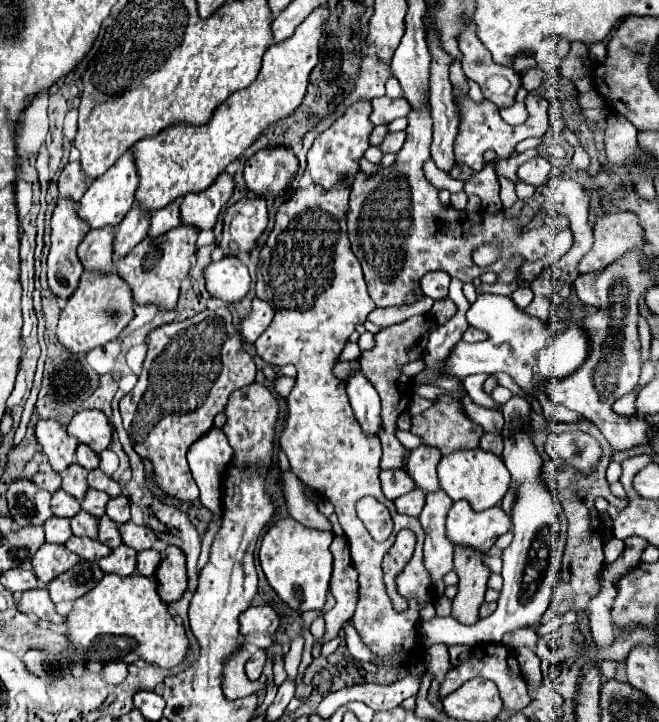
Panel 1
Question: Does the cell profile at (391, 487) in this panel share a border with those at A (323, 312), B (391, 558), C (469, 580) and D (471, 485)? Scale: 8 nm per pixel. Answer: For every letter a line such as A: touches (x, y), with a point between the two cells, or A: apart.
A: touches (381, 488)
B: apart
C: apart
D: apart

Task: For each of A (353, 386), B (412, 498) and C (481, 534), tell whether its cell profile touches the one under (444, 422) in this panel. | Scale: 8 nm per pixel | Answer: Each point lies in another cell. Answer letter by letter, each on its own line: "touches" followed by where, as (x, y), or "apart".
A: apart
B: apart
C: apart

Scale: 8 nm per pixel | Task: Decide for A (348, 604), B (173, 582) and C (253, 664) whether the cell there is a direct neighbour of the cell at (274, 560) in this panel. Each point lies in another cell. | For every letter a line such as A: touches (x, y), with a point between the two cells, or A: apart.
A: touches (332, 562)
B: apart
C: apart

